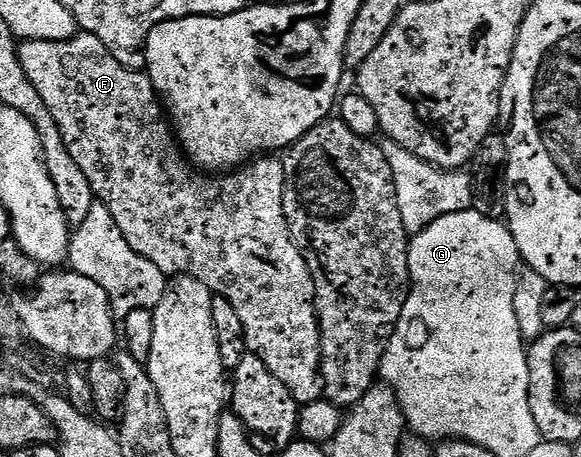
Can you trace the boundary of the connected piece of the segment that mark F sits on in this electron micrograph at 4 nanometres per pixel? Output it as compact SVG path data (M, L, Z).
M87 32L75 34L71 40L24 40L18 44L18 61L24 74L28 74L28 82L32 82L32 86L36 86L36 94L40 94L40 98L44 98L44 106L48 106L48 110L60 130L60 138L64 138L64 146L68 146L68 154L72 154L72 158L76 158L76 166L80 166L80 170L84 170L84 178L88 178L95 197L105 204L112 214L112 218L116 218L116 226L120 226L124 238L128 238L128 246L132 246L132 250L136 250L136 254L148 258L148 262L155 264L160 271L166 273L167 277L191 276L204 282L204 286L208 286L208 290L214 293L215 297L226 299L240 318L242 336L244 341L246 340L247 346L250 347L247 348L249 355L258 356L260 362L264 362L264 366L268 366L268 370L294 395L294 399L298 401L299 405L314 404L323 399L322 339L318 325L318 309L314 302L314 276L310 272L309 259L298 247L295 237L290 235L290 227L284 214L285 163L281 159L258 158L229 174L207 174L205 171L199 170L184 155L175 133L172 131L171 121L164 111L163 101L160 99L158 91L155 90L149 75L142 70L137 72L134 68L125 68L118 60L121 59L111 52L104 42L100 42L100 38Z

